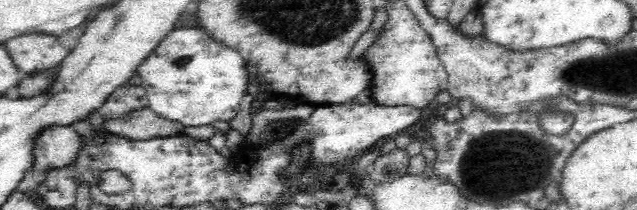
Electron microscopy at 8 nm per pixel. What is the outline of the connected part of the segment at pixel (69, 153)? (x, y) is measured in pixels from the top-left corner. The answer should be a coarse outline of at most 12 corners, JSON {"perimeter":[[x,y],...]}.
{"perimeter":[[72,127],[48,129],[32,169],[42,187],[50,170],[76,163],[86,139]]}

